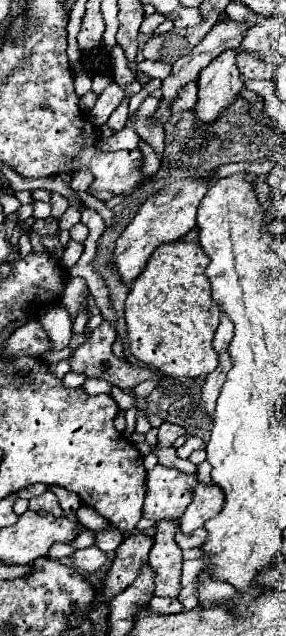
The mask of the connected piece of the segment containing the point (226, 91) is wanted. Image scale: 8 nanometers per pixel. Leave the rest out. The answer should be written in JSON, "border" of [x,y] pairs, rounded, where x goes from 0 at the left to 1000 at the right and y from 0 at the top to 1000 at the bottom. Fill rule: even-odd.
{"border":[[[790,79],[748,91],[692,119],[685,182],[706,192],[755,189],[853,138],[853,124],[825,104],[825,79]]]}

